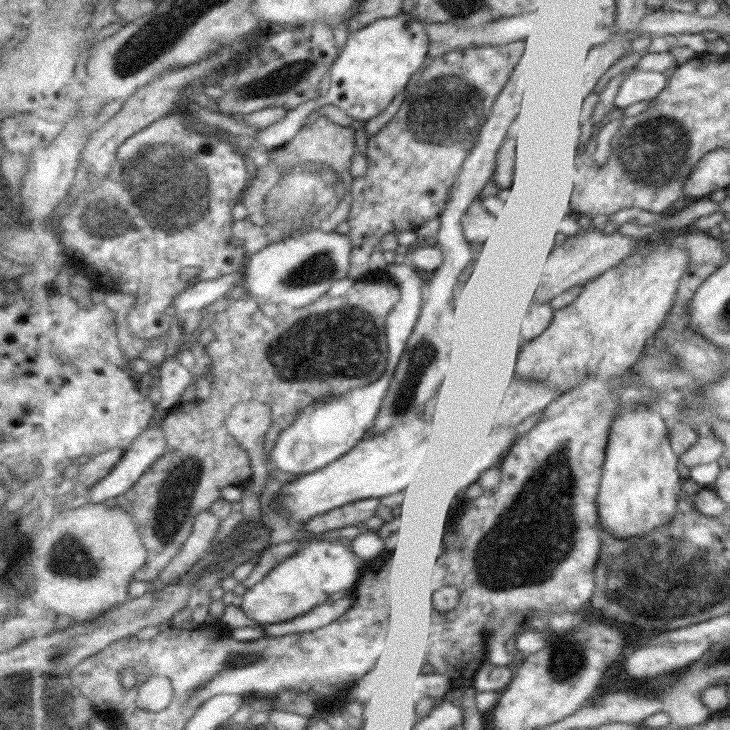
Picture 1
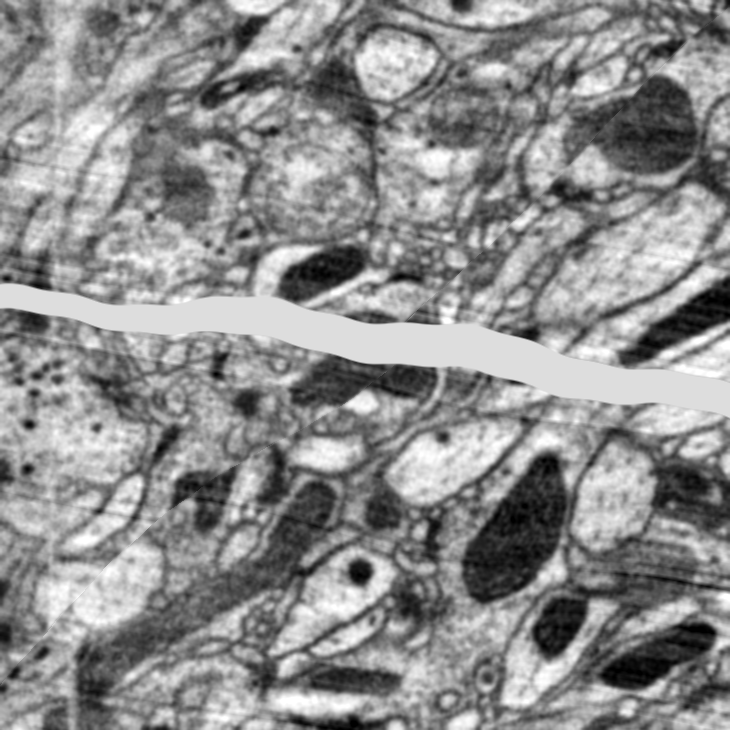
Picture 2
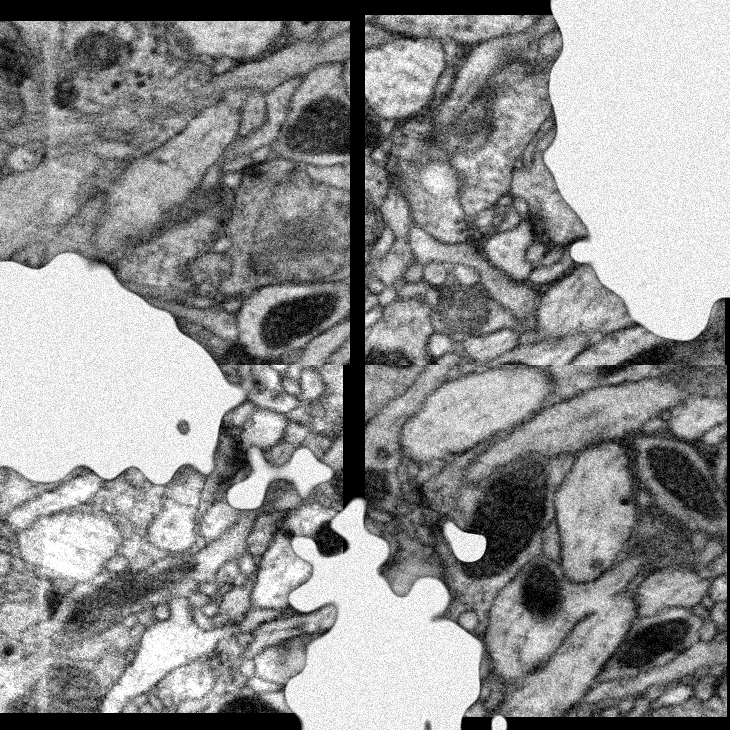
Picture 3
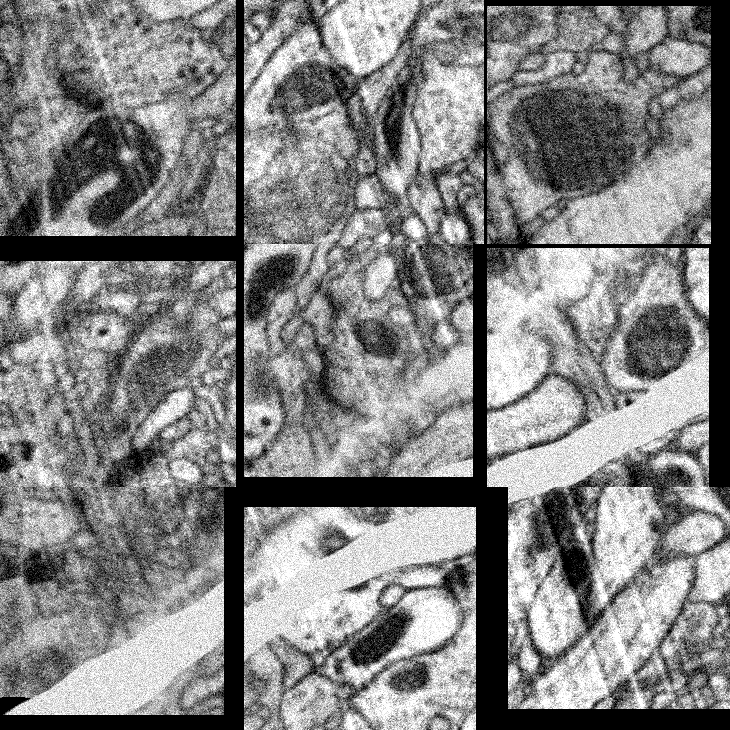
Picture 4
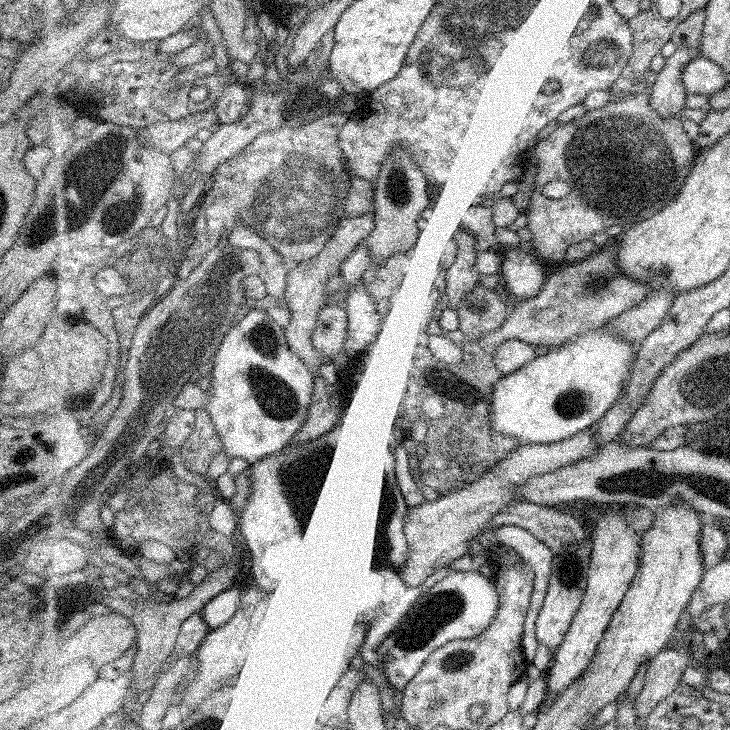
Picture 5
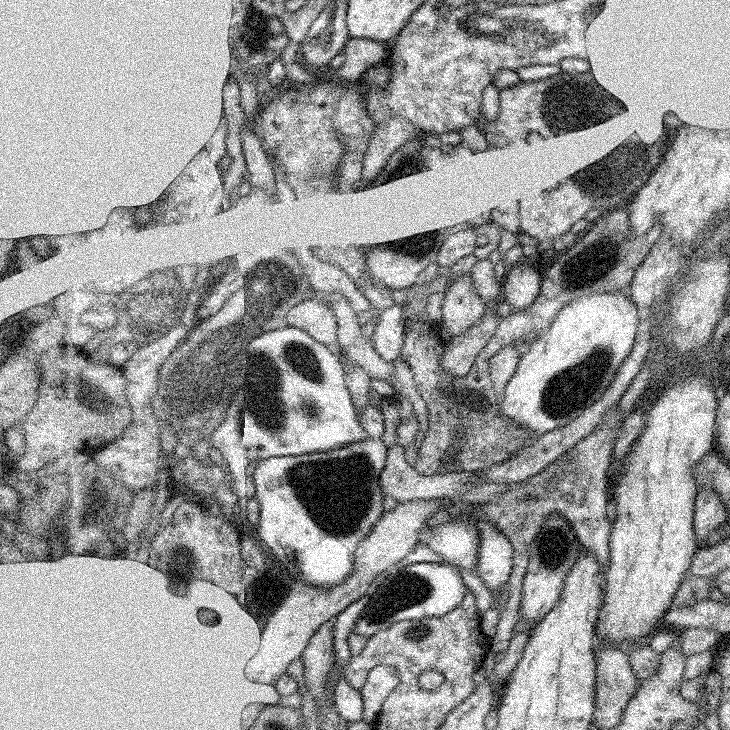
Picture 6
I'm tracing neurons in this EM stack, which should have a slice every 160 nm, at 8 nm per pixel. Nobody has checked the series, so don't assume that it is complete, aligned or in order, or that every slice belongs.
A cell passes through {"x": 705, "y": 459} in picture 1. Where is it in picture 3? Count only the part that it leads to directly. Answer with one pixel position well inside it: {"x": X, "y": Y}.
{"x": 690, "y": 420}

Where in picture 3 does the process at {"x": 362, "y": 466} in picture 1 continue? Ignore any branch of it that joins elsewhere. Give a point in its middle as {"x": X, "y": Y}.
{"x": 458, "y": 417}

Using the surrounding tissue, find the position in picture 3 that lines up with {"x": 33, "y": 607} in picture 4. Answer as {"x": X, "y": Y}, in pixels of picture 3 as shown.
{"x": 53, "y": 629}

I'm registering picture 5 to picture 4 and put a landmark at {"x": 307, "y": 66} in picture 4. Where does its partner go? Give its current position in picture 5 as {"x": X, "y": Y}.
{"x": 309, "y": 80}

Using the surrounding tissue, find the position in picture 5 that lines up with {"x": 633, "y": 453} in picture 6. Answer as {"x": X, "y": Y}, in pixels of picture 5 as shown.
{"x": 653, "y": 465}

